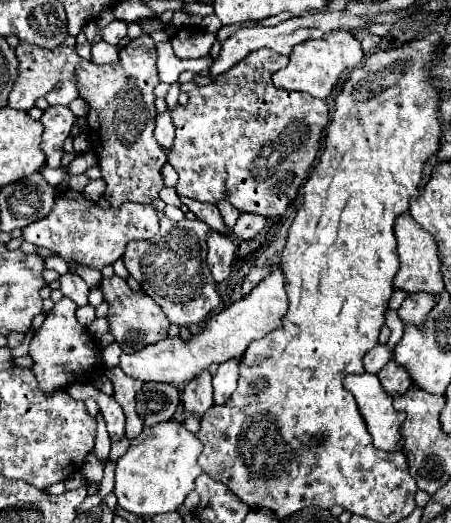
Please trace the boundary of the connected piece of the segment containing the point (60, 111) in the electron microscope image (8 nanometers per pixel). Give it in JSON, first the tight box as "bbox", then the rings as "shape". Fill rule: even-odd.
{"bbox":[41,107,75,168],"shape":[[[49,107],[47,111],[43,111],[41,123],[45,131],[43,131],[41,149],[45,151],[45,165],[52,168],[61,167],[63,143],[69,137],[73,121],[75,117],[69,107]]]}

